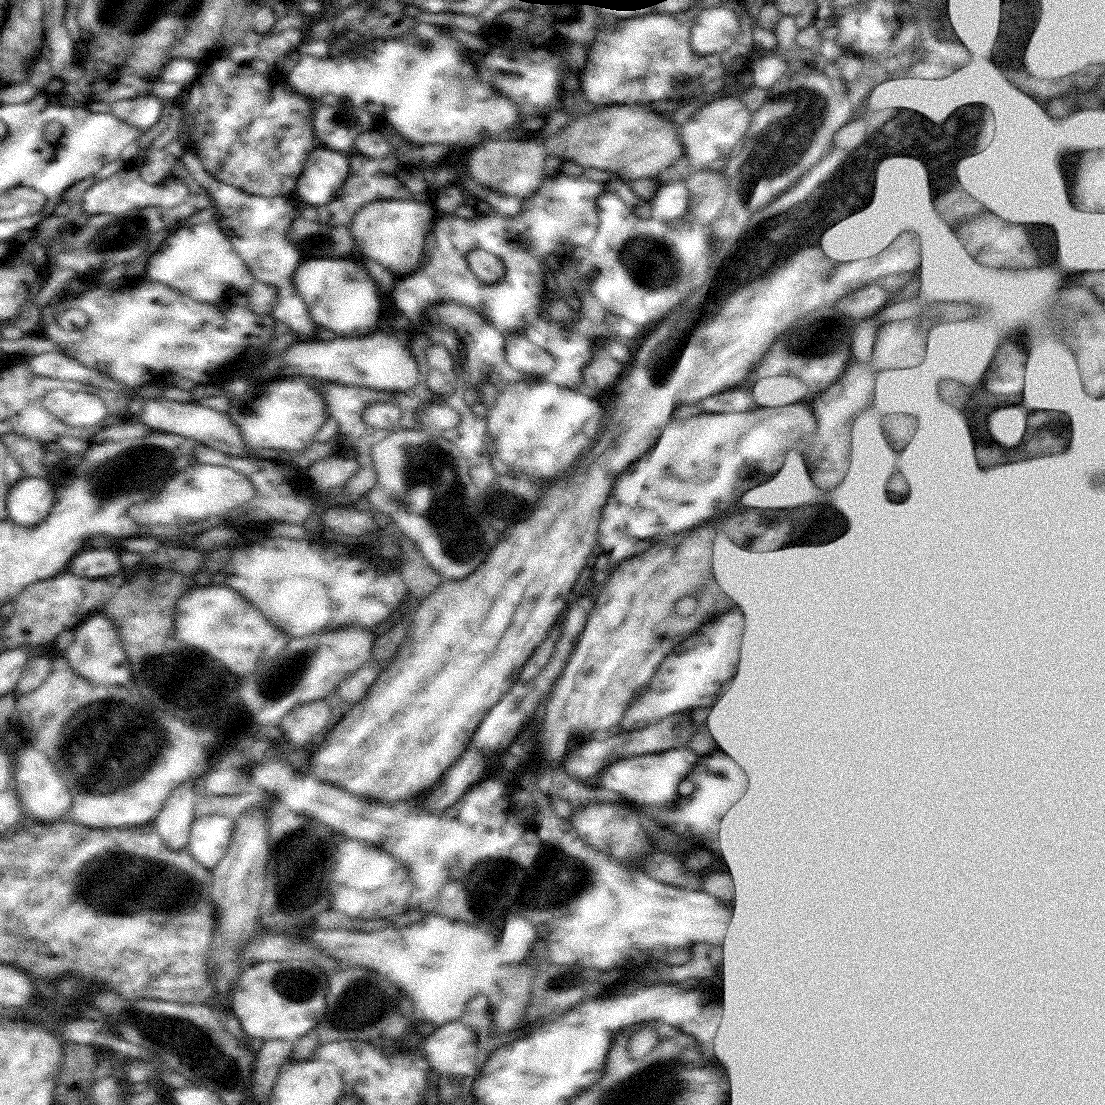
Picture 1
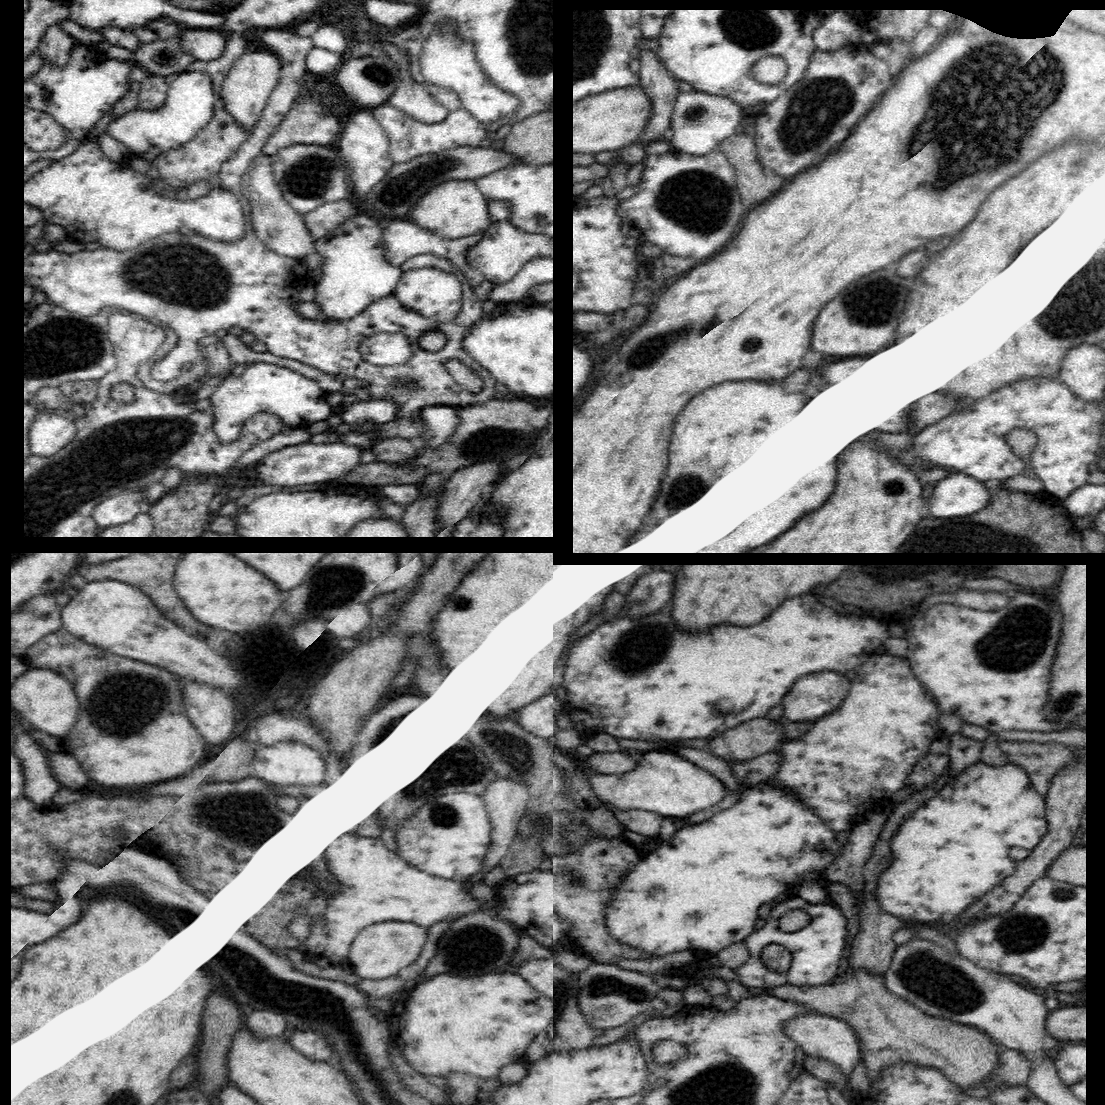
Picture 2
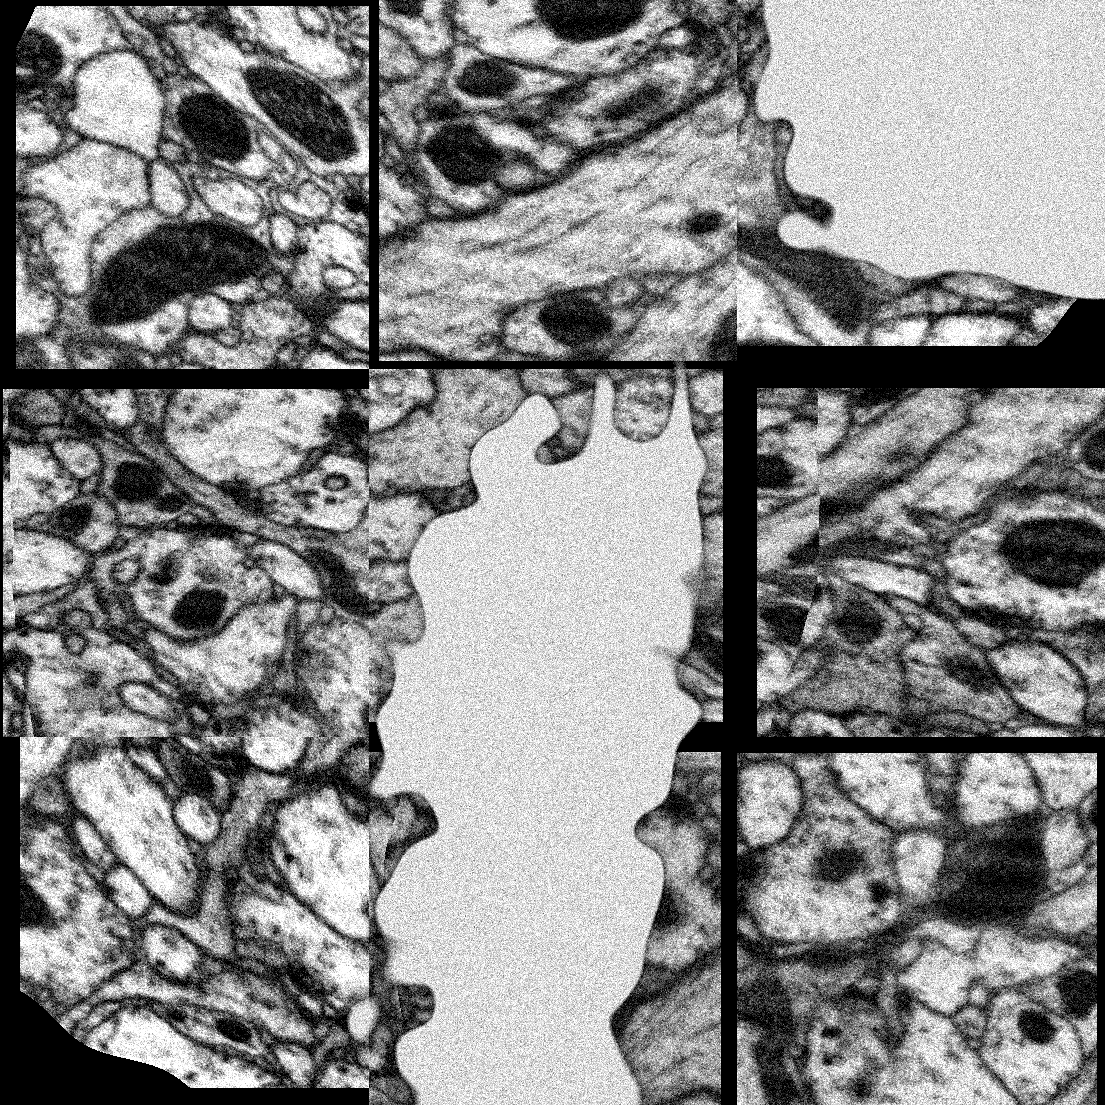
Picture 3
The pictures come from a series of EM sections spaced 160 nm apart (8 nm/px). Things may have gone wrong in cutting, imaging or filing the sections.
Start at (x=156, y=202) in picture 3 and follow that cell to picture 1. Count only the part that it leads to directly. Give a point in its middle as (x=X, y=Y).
(x=31, y=501)

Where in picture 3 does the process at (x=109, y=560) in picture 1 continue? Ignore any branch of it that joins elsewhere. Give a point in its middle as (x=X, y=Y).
(x=210, y=314)

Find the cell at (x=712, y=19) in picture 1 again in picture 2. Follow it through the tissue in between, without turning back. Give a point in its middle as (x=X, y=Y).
(x=713, y=40)

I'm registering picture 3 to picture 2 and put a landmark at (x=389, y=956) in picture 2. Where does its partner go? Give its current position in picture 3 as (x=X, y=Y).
(x=272, y=760)

